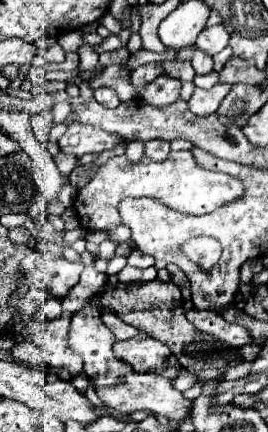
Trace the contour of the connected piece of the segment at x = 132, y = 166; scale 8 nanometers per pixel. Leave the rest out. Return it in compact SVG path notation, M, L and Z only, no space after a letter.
M172 151L170 157L162 163L154 163L148 157L144 157L140 163L132 163L128 161L126 155L122 155L122 157L112 157L96 173L96 177L78 191L74 207L78 211L84 229L110 231L120 225L118 203L126 197L142 197L142 195L150 195L154 199L158 197L170 209L190 215L202 215L240 199L244 195L244 185L234 175L202 169L196 163L192 151Z

